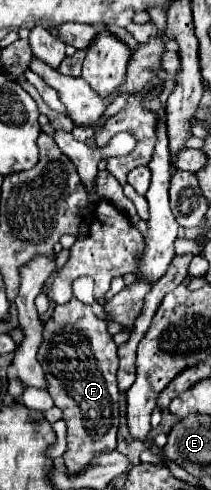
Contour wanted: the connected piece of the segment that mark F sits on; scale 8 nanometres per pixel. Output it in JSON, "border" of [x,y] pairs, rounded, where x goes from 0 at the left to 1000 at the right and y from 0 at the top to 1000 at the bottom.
{"border":[[[336,608],[318,620],[270,620],[251,645],[204,665],[204,698],[175,718],[175,735],[204,747],[223,771],[223,796],[261,816],[261,829],[299,837],[299,857],[318,865],[318,922],[299,927],[308,951],[336,967],[384,963],[441,931],[479,922],[545,918],[555,873],[564,873],[564,792],[555,792],[555,706],[507,678],[507,657],[441,641],[422,620]]]}

